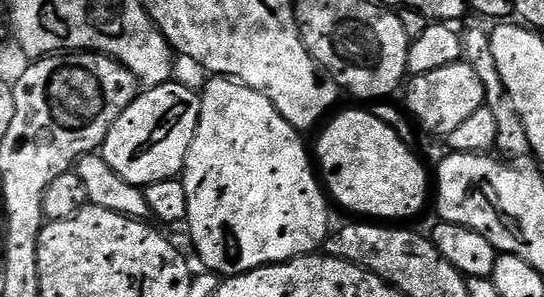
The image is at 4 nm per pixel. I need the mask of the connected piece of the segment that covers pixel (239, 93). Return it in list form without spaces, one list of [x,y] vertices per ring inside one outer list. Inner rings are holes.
[[[212,76],[207,80],[209,82],[205,84],[204,90],[202,89],[200,94],[200,123],[196,129],[194,140],[190,144],[190,152],[186,156],[182,171],[182,181],[186,188],[186,200],[188,201],[186,227],[188,226],[188,234],[192,237],[192,246],[196,249],[197,256],[204,261],[203,269],[221,276],[235,276],[248,274],[260,266],[274,266],[278,262],[290,262],[293,258],[303,258],[317,253],[330,237],[330,229],[328,230],[329,199],[326,197],[325,191],[322,189],[321,179],[314,169],[309,147],[307,150],[303,140],[300,139],[303,138],[301,131],[295,130],[276,111],[274,104],[265,94],[259,94],[257,90],[251,90],[249,86],[244,86],[240,82],[223,76]]]

